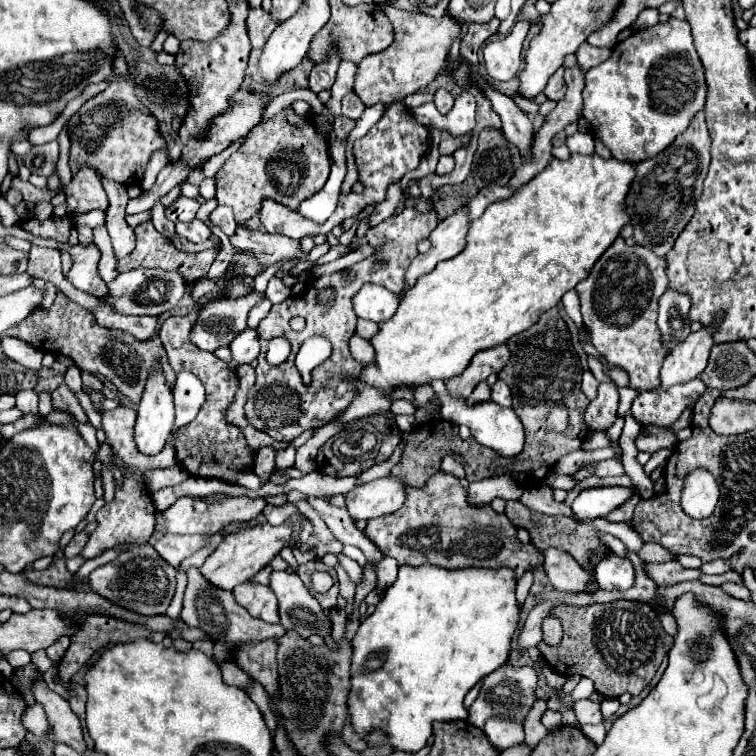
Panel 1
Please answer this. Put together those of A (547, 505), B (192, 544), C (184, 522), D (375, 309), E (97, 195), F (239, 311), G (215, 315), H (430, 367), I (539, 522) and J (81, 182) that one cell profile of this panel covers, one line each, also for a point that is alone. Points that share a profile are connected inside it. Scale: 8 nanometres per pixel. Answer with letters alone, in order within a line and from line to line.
A
B
C
D
E J
F G
H
I

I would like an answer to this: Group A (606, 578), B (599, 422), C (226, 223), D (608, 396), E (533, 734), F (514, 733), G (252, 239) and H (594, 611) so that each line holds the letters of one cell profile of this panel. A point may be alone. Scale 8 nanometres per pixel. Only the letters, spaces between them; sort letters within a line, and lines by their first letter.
A
B D
C
E
F
G
H

